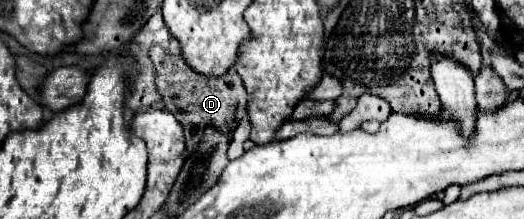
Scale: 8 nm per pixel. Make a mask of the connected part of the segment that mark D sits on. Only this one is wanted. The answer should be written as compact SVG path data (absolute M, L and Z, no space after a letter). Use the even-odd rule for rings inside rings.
M154 45L150 49L150 59L156 69L156 89L162 93L164 109L172 113L180 125L184 127L186 137L186 151L192 155L196 151L202 133L206 127L216 127L220 131L232 133L242 117L246 115L246 91L236 71L228 71L220 77L204 77L196 71L192 71L180 55L172 55L164 51L160 45ZM166 83L166 87L164 87Z

